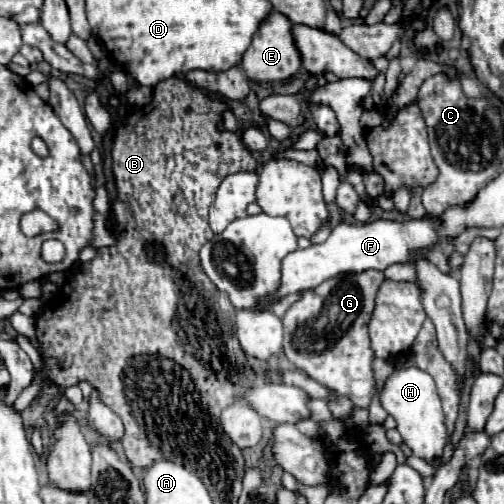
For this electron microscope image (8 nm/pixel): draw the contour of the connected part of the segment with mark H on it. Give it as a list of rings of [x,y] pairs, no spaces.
[[[419,367],[395,369],[385,379],[379,401],[381,401],[381,407],[391,417],[395,417],[397,431],[403,435],[403,441],[405,441],[405,445],[411,447],[413,455],[431,461],[433,457],[443,453],[443,447],[447,443],[445,417],[441,411],[441,399],[437,395],[435,381],[427,371],[421,371]]]

